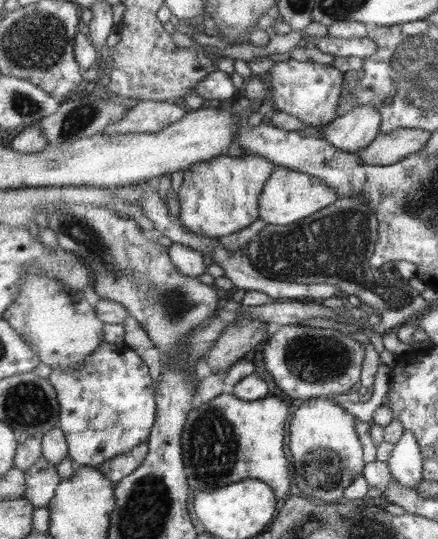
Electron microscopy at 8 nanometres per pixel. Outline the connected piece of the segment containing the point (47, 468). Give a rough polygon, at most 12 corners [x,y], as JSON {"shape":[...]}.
{"shape":[[42,456],[25,470],[24,497],[47,507],[60,476]]}

